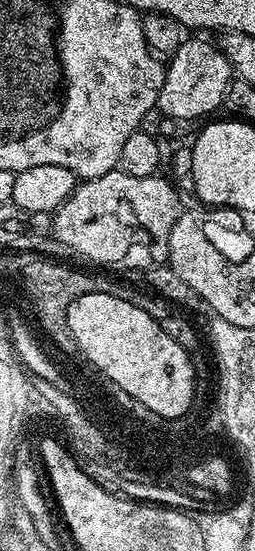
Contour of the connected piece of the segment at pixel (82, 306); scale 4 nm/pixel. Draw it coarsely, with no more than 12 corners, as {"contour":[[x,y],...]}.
{"contour":[[114,292],[86,293],[67,327],[137,403],[181,415],[188,354]]}

